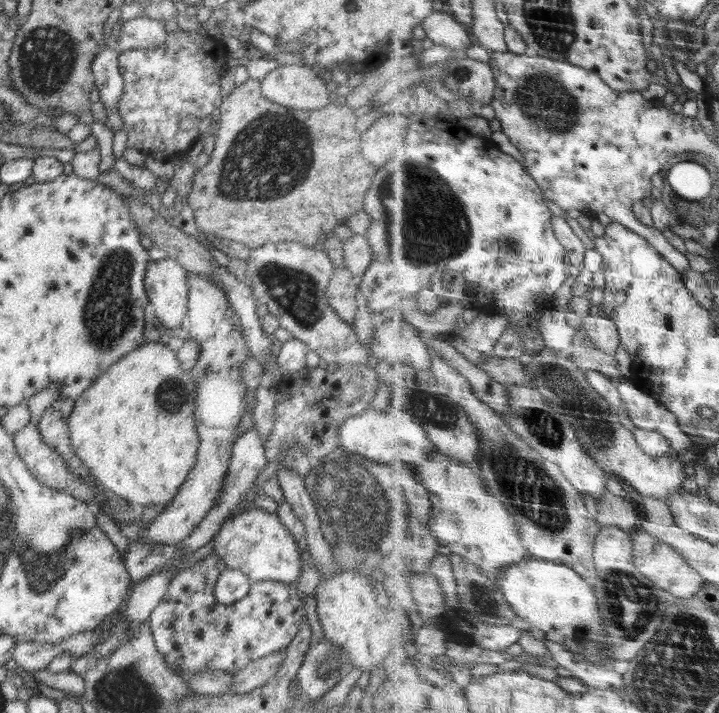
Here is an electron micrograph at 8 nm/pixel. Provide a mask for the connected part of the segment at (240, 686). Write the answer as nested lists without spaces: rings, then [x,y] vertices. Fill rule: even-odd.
[[[276,651],[250,661],[244,668],[233,672],[231,692],[243,695],[264,686],[264,683],[276,674],[282,659],[282,653]]]

